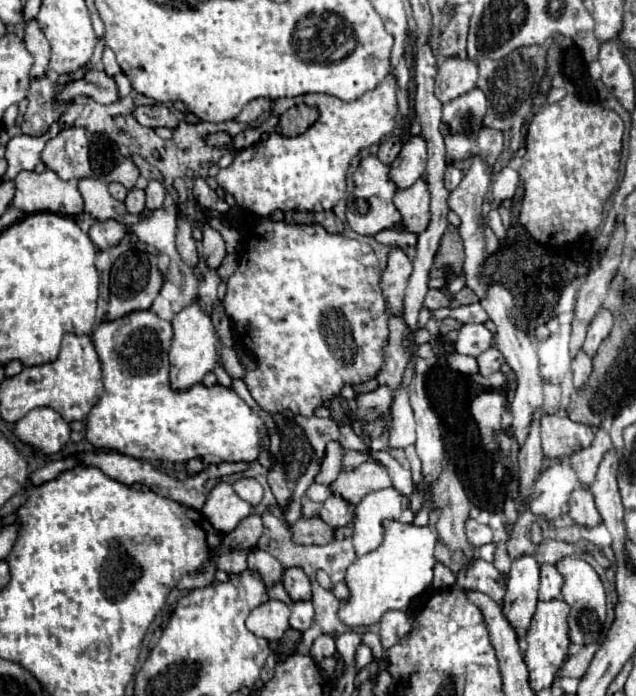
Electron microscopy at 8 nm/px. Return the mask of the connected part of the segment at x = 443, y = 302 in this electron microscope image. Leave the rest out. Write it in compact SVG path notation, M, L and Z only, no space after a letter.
M429 290L425 300L423 300L423 306L427 310L437 310L437 308L449 306L449 298L443 294L443 290Z

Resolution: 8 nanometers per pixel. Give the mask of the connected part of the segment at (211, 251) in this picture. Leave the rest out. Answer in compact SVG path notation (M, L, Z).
M195 222L197 228L203 230L203 258L209 268L219 268L219 264L225 258L225 242L217 230L213 230L205 222Z

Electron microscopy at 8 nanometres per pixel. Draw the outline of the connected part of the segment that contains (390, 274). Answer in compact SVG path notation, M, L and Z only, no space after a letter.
M399 248L389 254L387 268L381 274L381 290L387 302L387 312L393 316L403 316L403 292L407 288L407 280L413 272L411 260Z

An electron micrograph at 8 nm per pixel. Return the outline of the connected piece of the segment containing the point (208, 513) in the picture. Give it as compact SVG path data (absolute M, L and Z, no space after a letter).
M221 480L209 490L207 502L201 512L213 524L213 528L227 534L251 514L251 504L241 500L229 482Z

